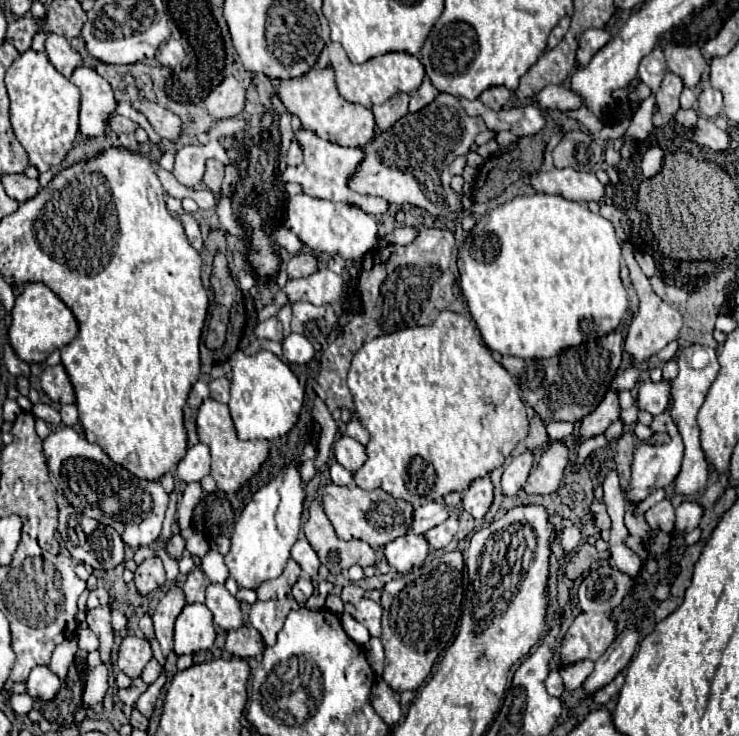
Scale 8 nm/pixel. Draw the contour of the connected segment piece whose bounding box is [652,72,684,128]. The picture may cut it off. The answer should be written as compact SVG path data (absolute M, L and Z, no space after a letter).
M666 74L660 90L656 92L656 108L658 112L654 112L652 116L652 122L654 126L664 126L666 122L670 122L674 118L674 114L678 112L680 104L678 104L678 98L680 98L680 92L682 92L682 80L674 74Z

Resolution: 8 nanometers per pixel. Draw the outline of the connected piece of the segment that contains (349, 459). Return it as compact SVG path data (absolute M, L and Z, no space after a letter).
M340 436L336 442L334 442L334 456L336 460L348 468L350 472L356 472L364 460L366 460L366 454L364 454L364 446L358 444L354 438L350 436Z

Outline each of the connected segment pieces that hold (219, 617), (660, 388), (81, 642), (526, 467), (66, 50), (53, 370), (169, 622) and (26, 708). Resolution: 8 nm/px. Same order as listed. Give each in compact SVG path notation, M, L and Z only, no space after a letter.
M208 584L206 586L206 602L210 612L214 614L214 622L222 630L236 630L242 626L240 602L226 590L224 584Z
M646 380L646 382L642 382L642 386L638 390L638 400L636 400L638 408L650 412L652 416L666 412L670 406L670 390L672 390L670 380L660 380L660 382Z
M78 628L76 638L78 638L78 646L82 652L92 652L98 648L98 638L90 628Z
M526 450L526 452L518 454L516 458L512 458L512 462L504 468L504 474L502 474L504 496L514 496L526 484L526 478L530 474L532 464L534 464L532 450Z
M50 34L46 38L46 56L50 60L50 64L66 78L70 78L70 74L74 72L74 68L78 68L80 64L80 54L74 52L68 44L66 38L58 36L58 34Z
M62 364L46 366L40 382L42 382L42 390L48 394L50 400L60 402L60 404L74 404L76 402L70 378L68 378Z
M172 586L166 592L166 596L158 602L154 612L152 612L156 638L160 642L165 659L172 652L172 646L174 646L174 622L176 622L176 618L182 612L184 606L186 606L186 600L184 600L182 590L178 586Z
M10 694L10 706L12 706L12 710L16 712L16 714L28 714L30 710L32 710L32 706L34 706L34 698L30 696L30 694Z

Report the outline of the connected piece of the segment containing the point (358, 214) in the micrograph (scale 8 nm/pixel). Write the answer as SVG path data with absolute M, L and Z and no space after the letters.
M306 194L290 198L286 210L286 224L310 250L340 254L348 260L362 260L380 242L374 218L362 212L360 208L350 204L334 204L330 200L318 200Z

